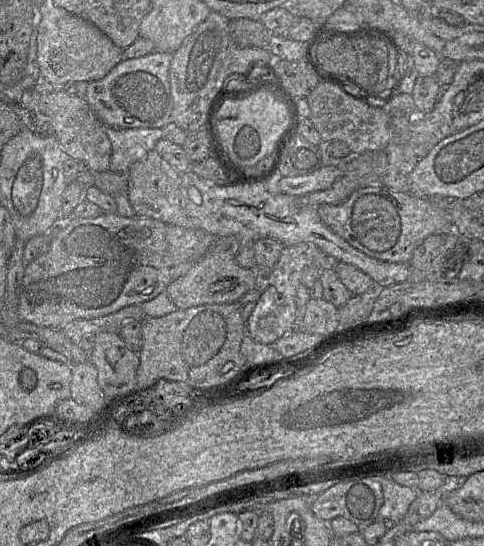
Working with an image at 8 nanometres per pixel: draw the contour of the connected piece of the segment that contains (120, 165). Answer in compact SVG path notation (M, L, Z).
M104 126L108 136L112 154L109 171L117 174L126 174L130 166L144 159L149 151L155 148L156 143L163 138L162 129L144 128L112 128Z

